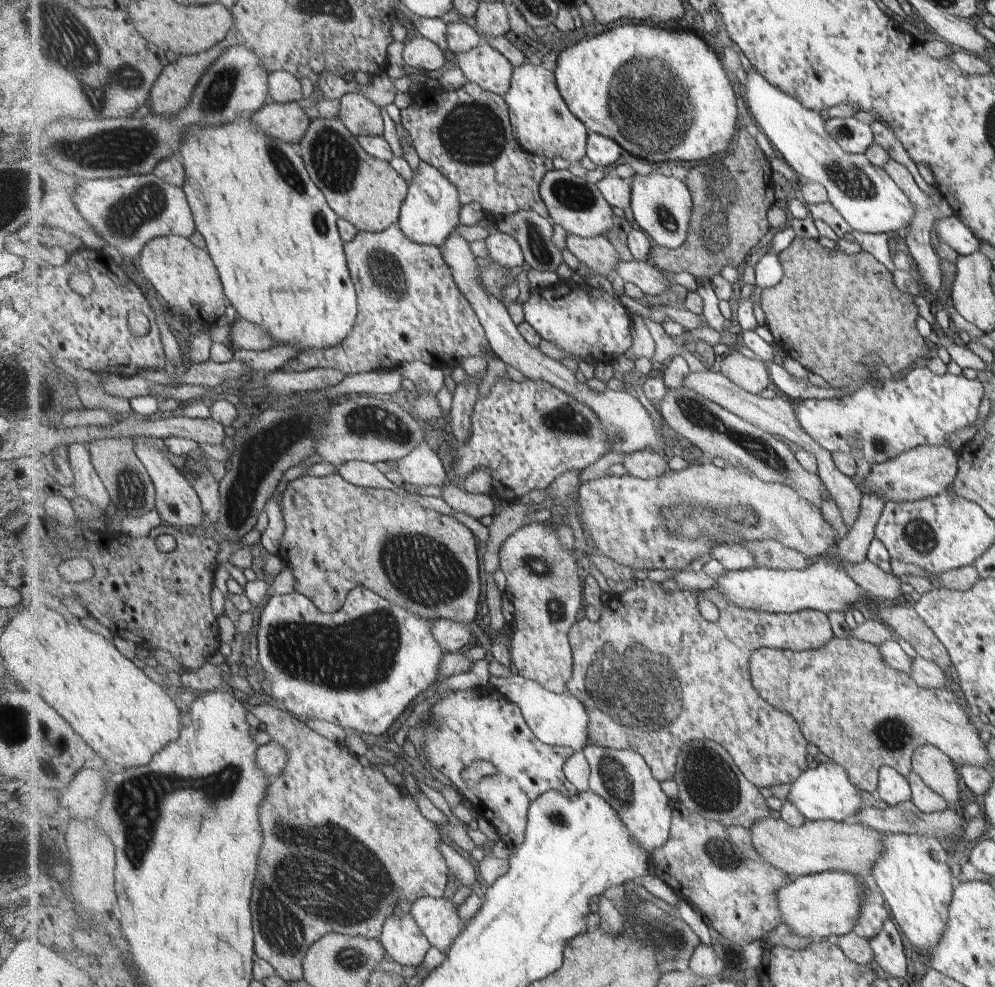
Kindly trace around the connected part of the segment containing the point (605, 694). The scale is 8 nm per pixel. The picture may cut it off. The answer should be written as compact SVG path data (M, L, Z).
M649 579L638 580L632 587L625 590L623 594L618 595L604 607L601 611L601 618L597 621L581 619L575 623L570 632L570 642L574 652L574 673L573 678L569 680L567 691L579 698L586 706L589 712L589 738L595 742L595 745L603 746L603 748L611 747L617 750L633 749L633 752L641 753L648 764L659 778L659 781L673 780L673 768L677 768L677 756L683 750L685 744L689 742L697 742L697 740L710 740L717 744L724 745L725 751L729 751L734 761L737 763L739 773L743 773L756 787L778 786L779 784L792 784L803 772L809 770L807 764L807 746L809 742L803 732L801 726L797 724L797 720L775 708L775 706L765 702L765 698L761 696L755 688L753 688L753 678L751 674L751 656L760 648L772 648L794 651L808 651L827 646L833 640L833 628L831 622L827 618L827 613L815 609L803 609L793 613L767 612L767 610L759 610L759 608L739 608L735 602L729 602L717 588L705 589L705 598L709 598L721 610L721 616L717 622L707 620L701 610L699 610L699 602L697 602L697 594L689 591L675 590L673 592L665 591L661 582L651 581Z

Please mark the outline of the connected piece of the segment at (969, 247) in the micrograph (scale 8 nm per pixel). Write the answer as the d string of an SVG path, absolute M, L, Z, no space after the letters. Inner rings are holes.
M953 216L953 228L937 228L941 218L934 220L934 236L936 240L945 243L958 255L970 255L978 252L979 238L959 218Z

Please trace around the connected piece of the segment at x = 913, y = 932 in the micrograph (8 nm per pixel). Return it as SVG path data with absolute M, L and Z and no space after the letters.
M888 833L881 838L881 846L883 846L883 852L873 862L873 876L870 881L884 897L884 904L889 906L890 916L895 920L898 930L903 932L909 944L925 958L941 940L941 933L945 932L945 922L949 920L945 912L949 904L949 896L951 896L949 866L945 862L947 856L935 838L925 838L925 836L915 836L915 834Z

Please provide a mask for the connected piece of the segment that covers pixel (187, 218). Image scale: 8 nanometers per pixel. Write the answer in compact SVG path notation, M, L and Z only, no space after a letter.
M154 172L112 178L107 180L83 180L75 192L79 212L105 240L105 246L113 246L121 255L137 261L145 244L159 236L181 235L191 238L196 231L195 219L184 188L171 184Z

